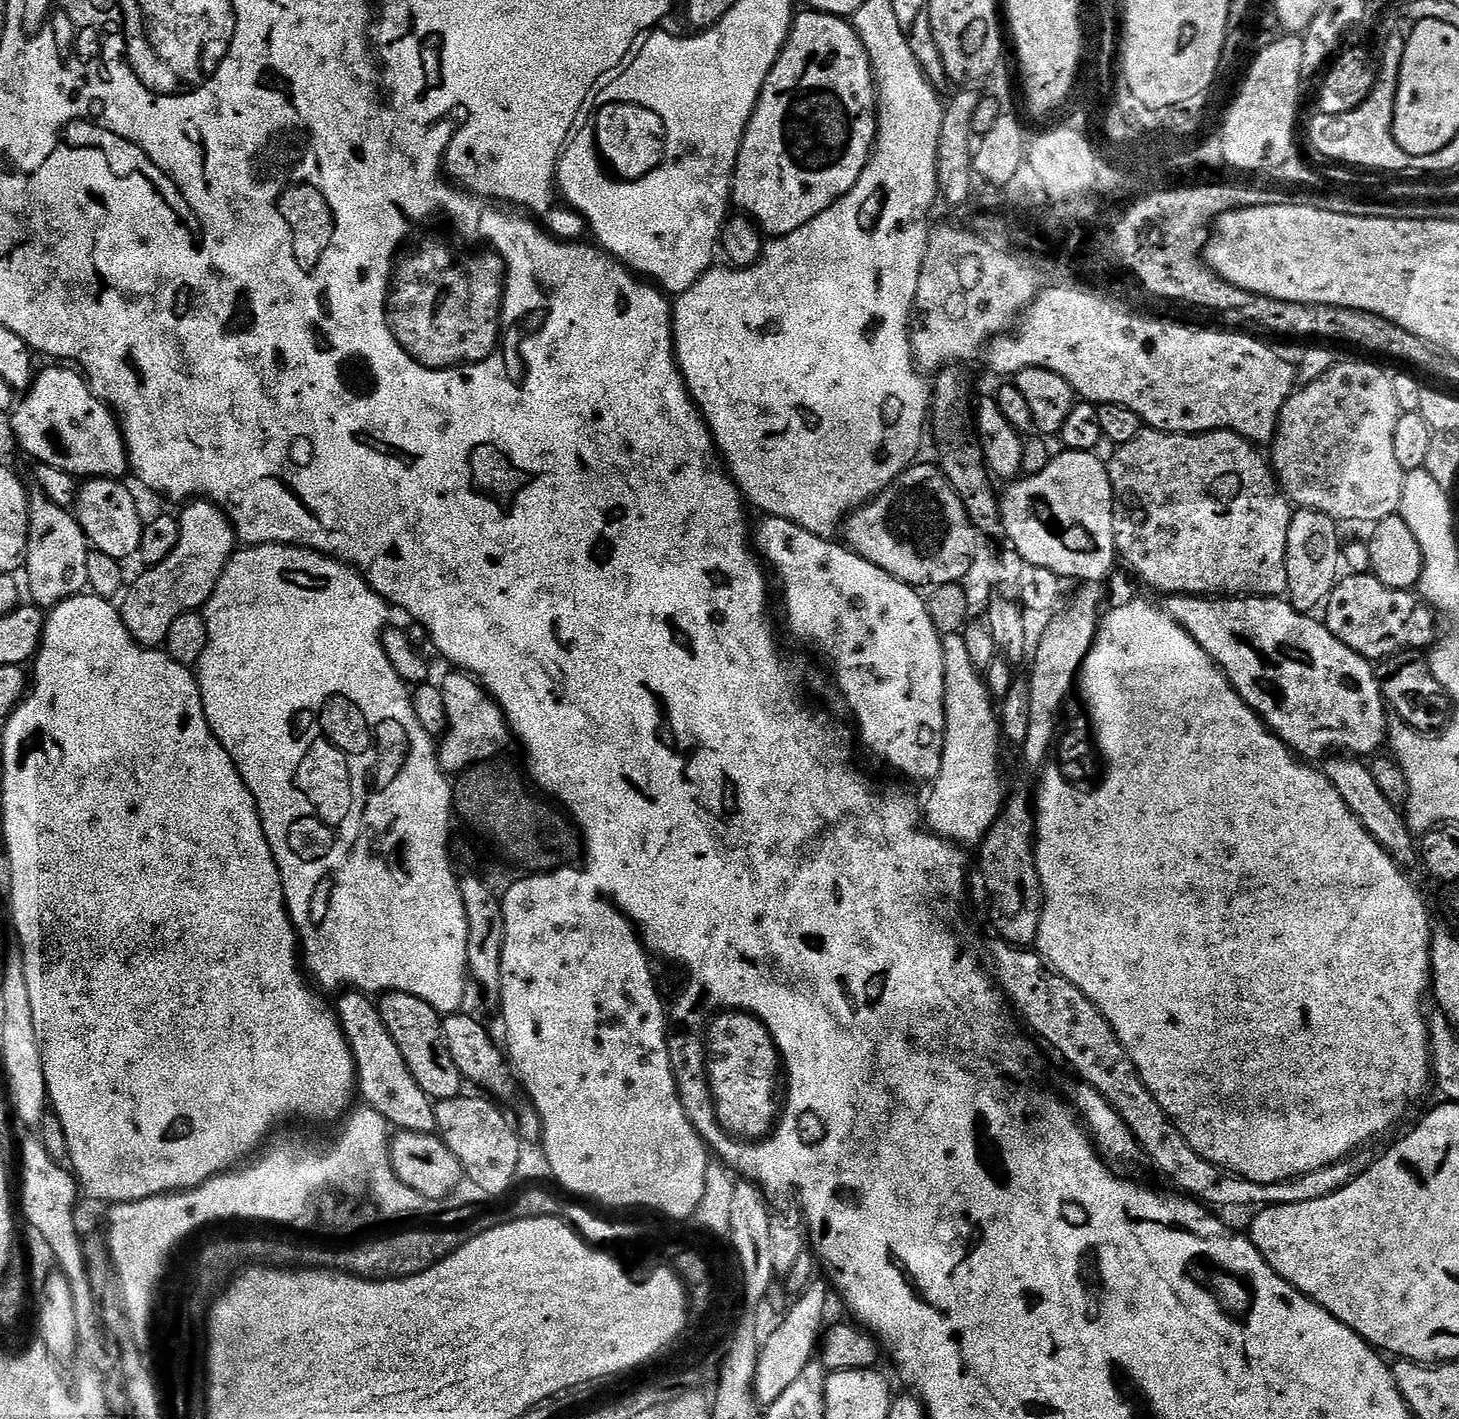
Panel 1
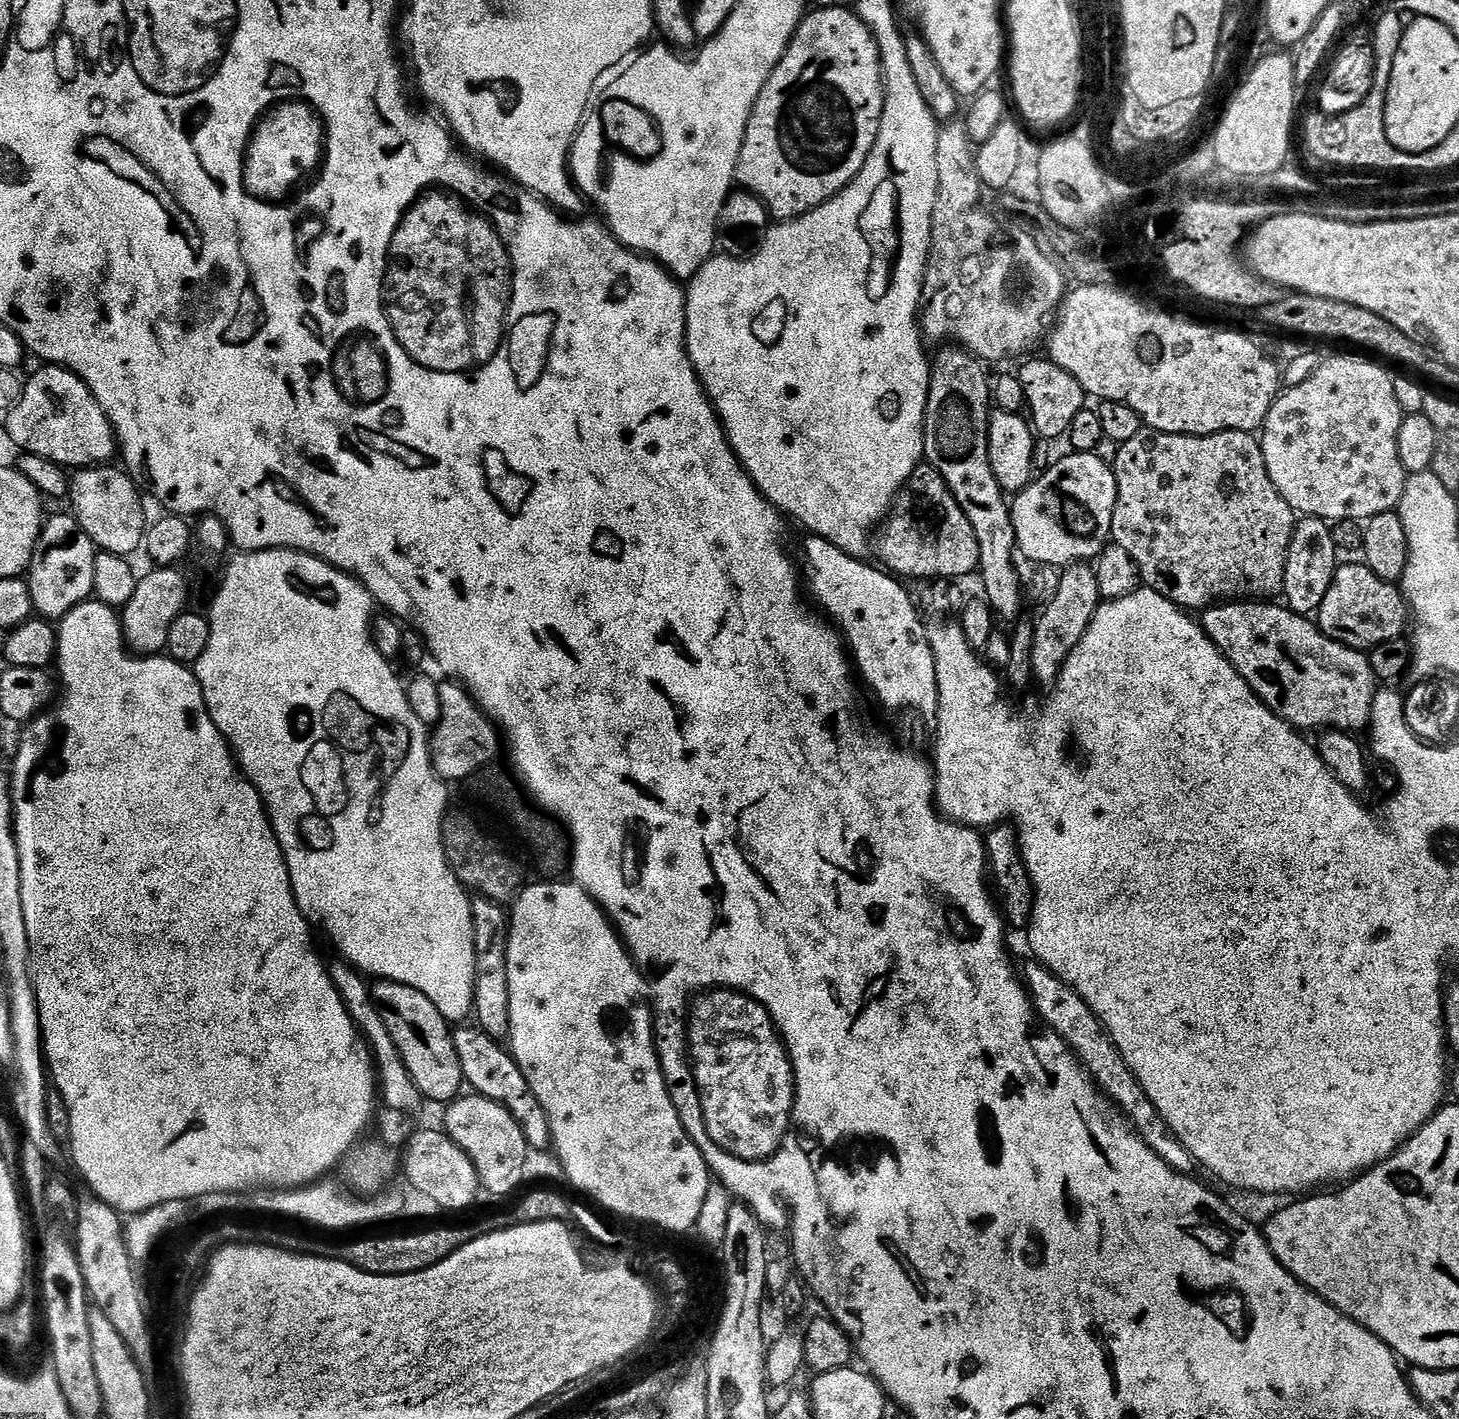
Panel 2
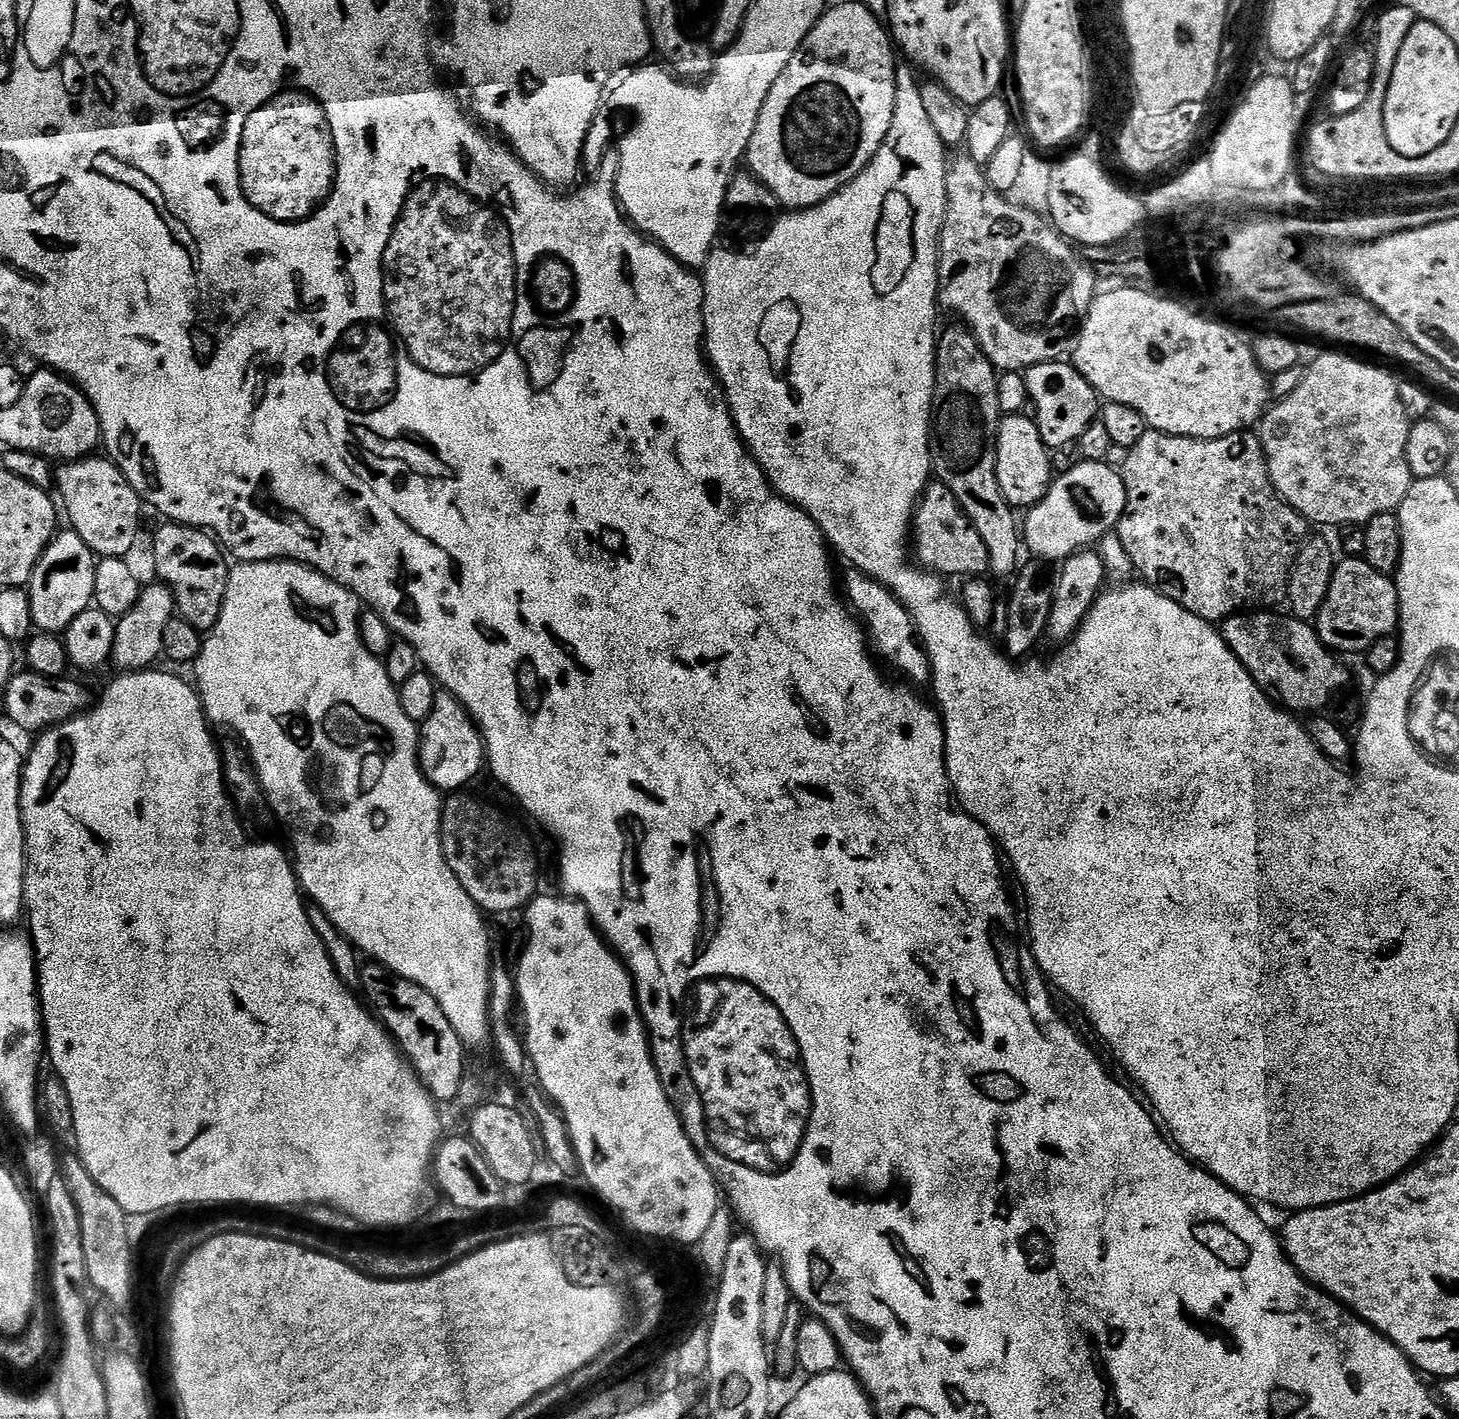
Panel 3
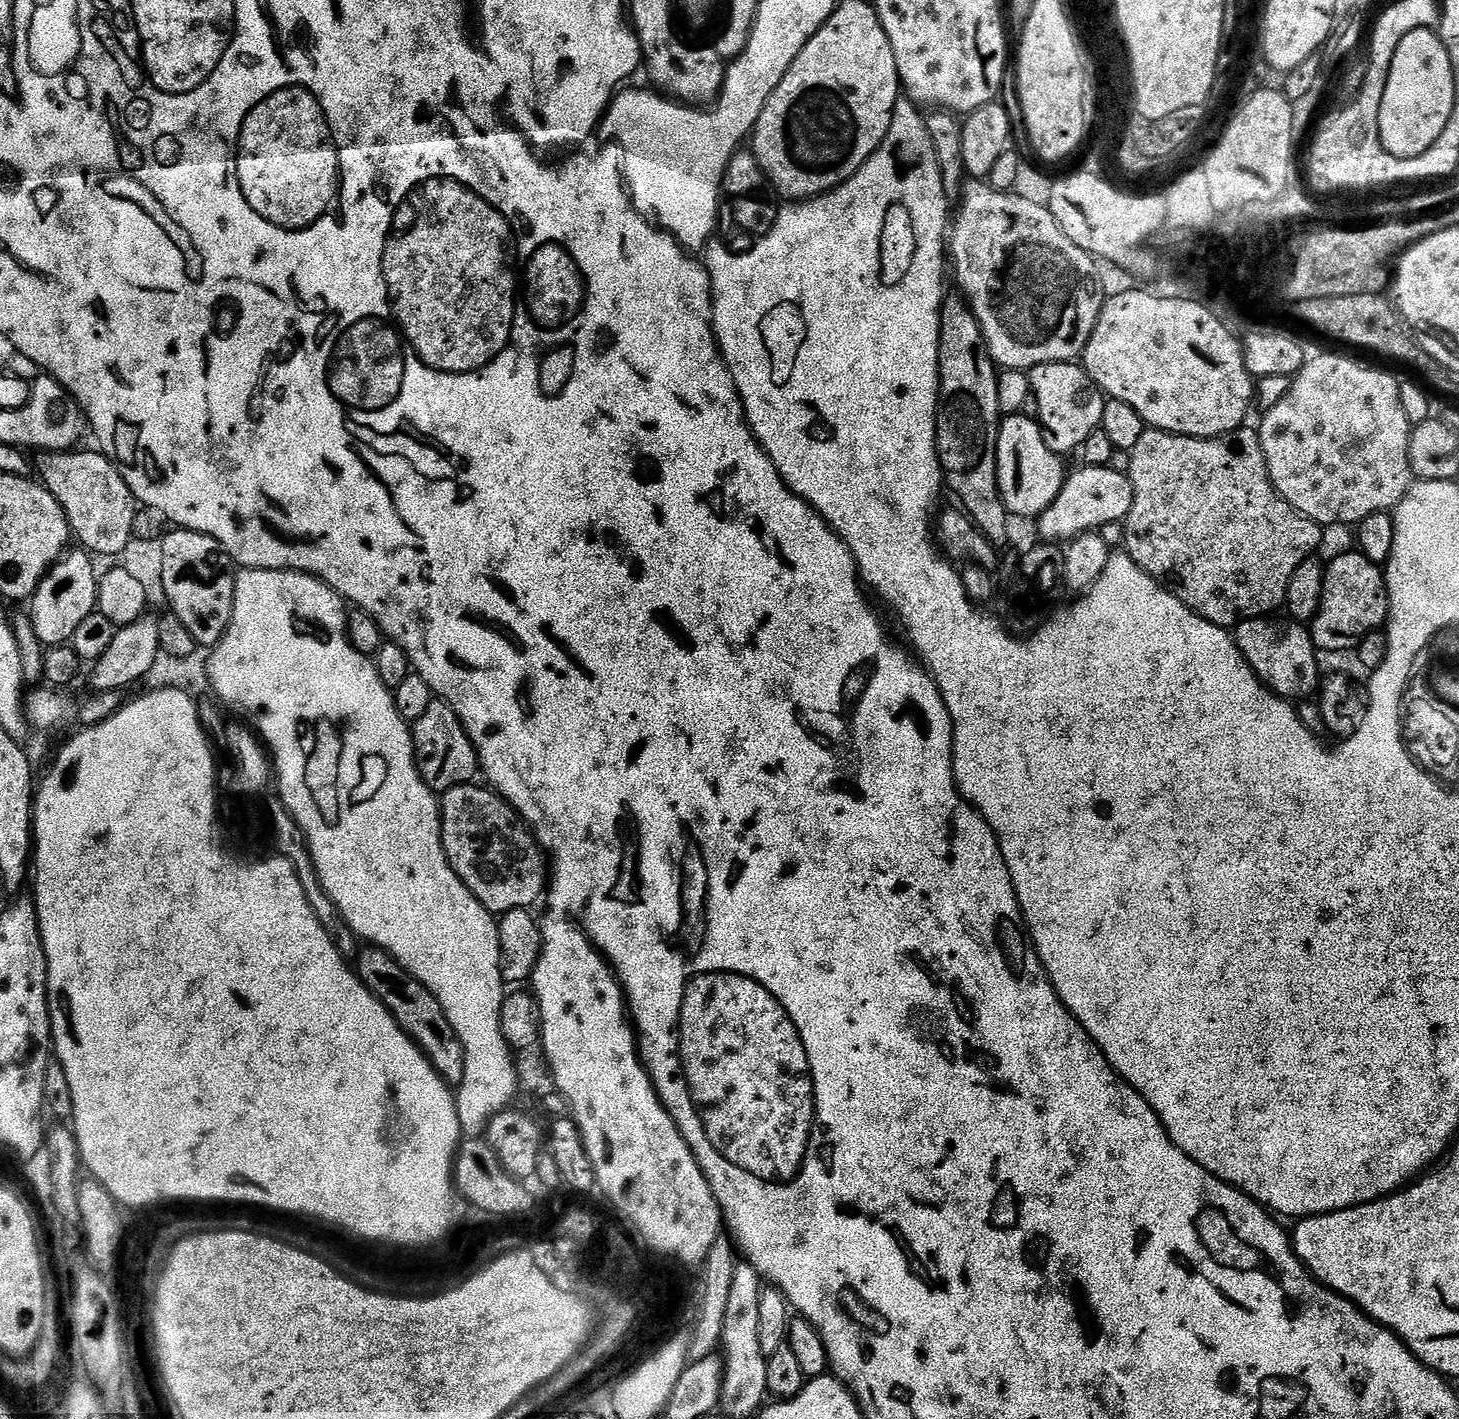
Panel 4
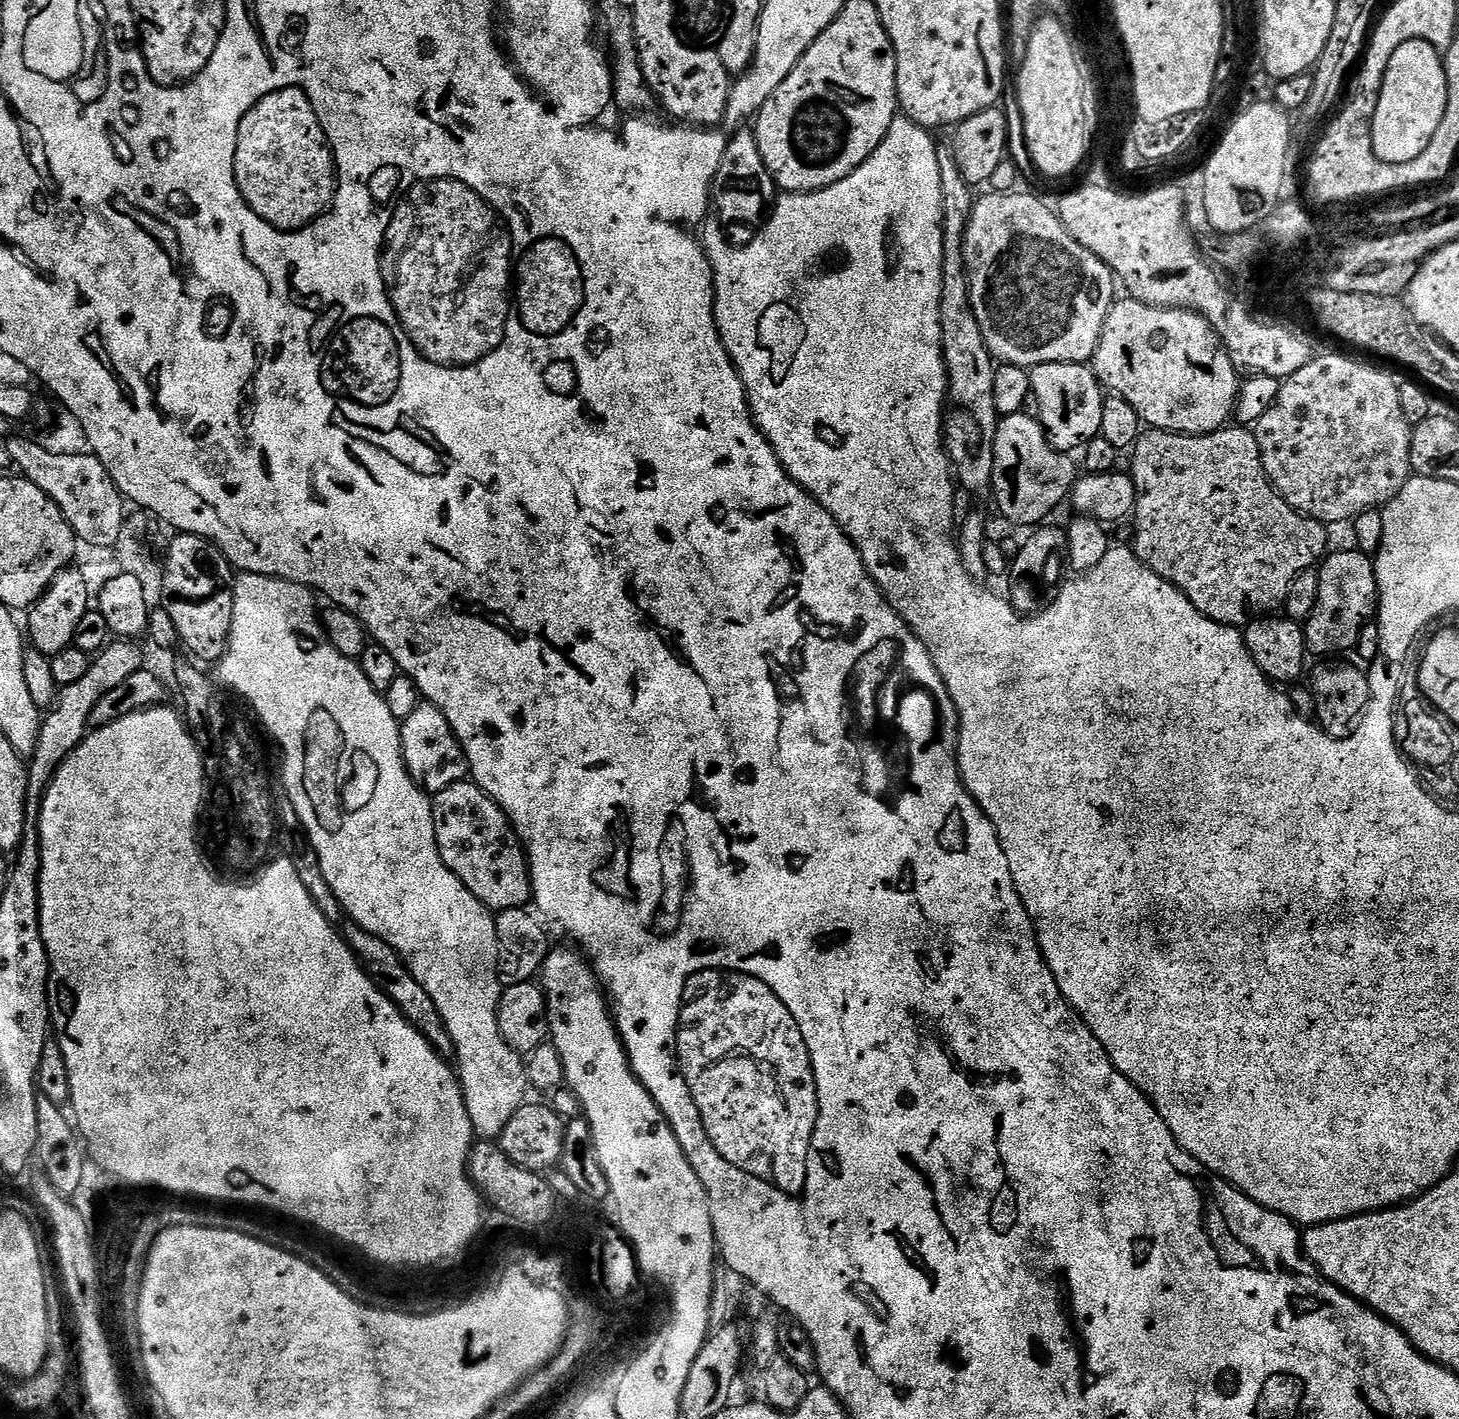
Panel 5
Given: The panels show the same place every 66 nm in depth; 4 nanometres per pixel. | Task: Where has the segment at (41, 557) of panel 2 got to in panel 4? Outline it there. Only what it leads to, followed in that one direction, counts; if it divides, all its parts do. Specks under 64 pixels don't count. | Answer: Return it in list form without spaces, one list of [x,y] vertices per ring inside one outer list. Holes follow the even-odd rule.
[[[69,551],[61,556],[49,568],[30,598],[30,617],[34,634],[44,646],[67,645],[72,635],[82,626],[82,622],[89,620],[97,611],[98,572],[92,569],[93,557],[87,551],[79,551]]]

